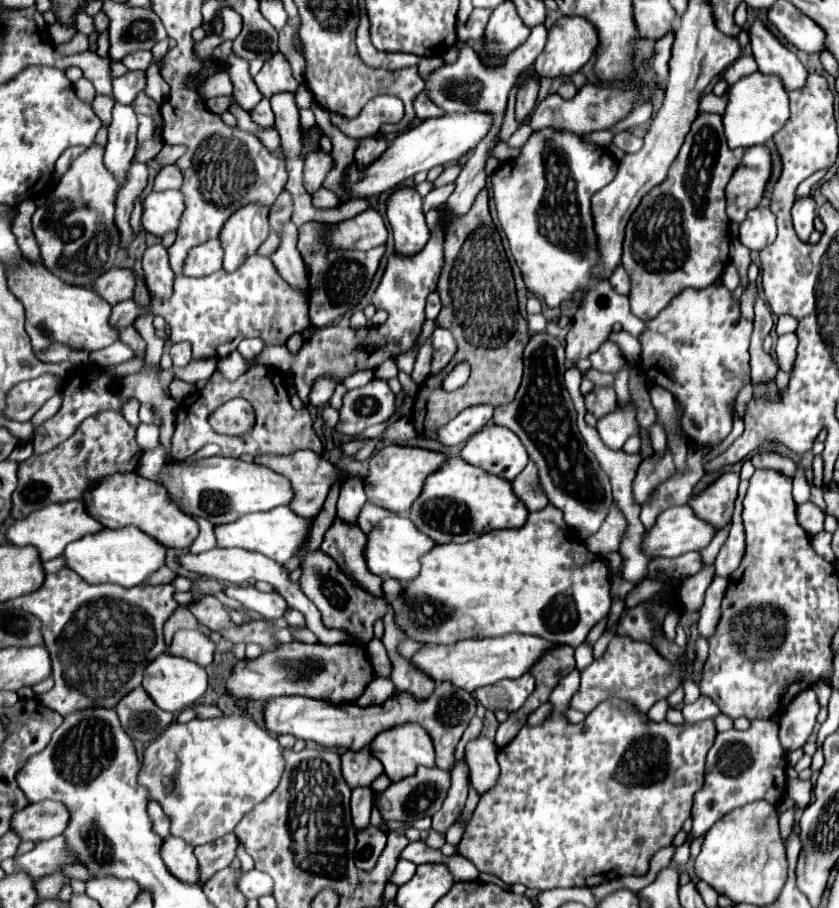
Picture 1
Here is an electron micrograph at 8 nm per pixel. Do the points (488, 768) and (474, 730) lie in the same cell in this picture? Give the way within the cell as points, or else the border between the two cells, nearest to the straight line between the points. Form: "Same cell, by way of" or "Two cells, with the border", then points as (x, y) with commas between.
Two cells, with the border (464, 757), (465, 749), (466, 746), (469, 744), (469, 741), (472, 741), (473, 739), (475, 739), (475, 737), (478, 737), (483, 733)

